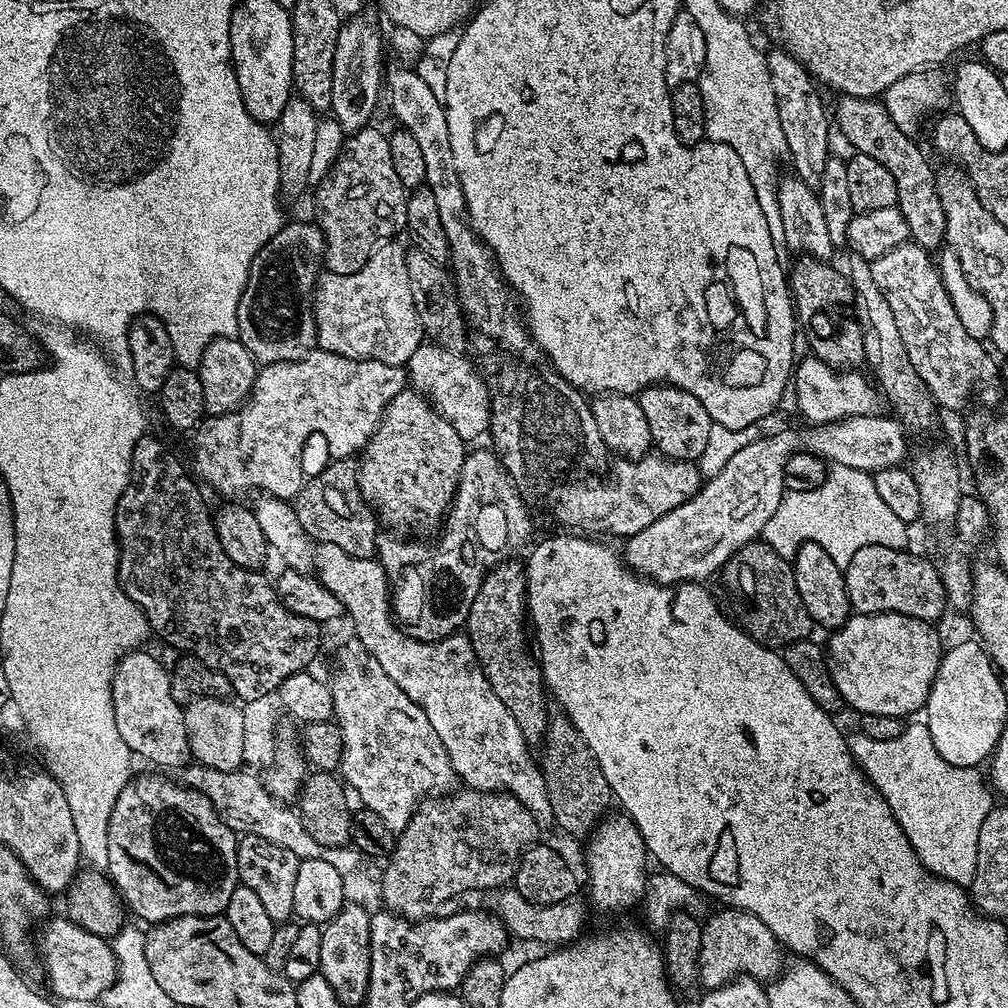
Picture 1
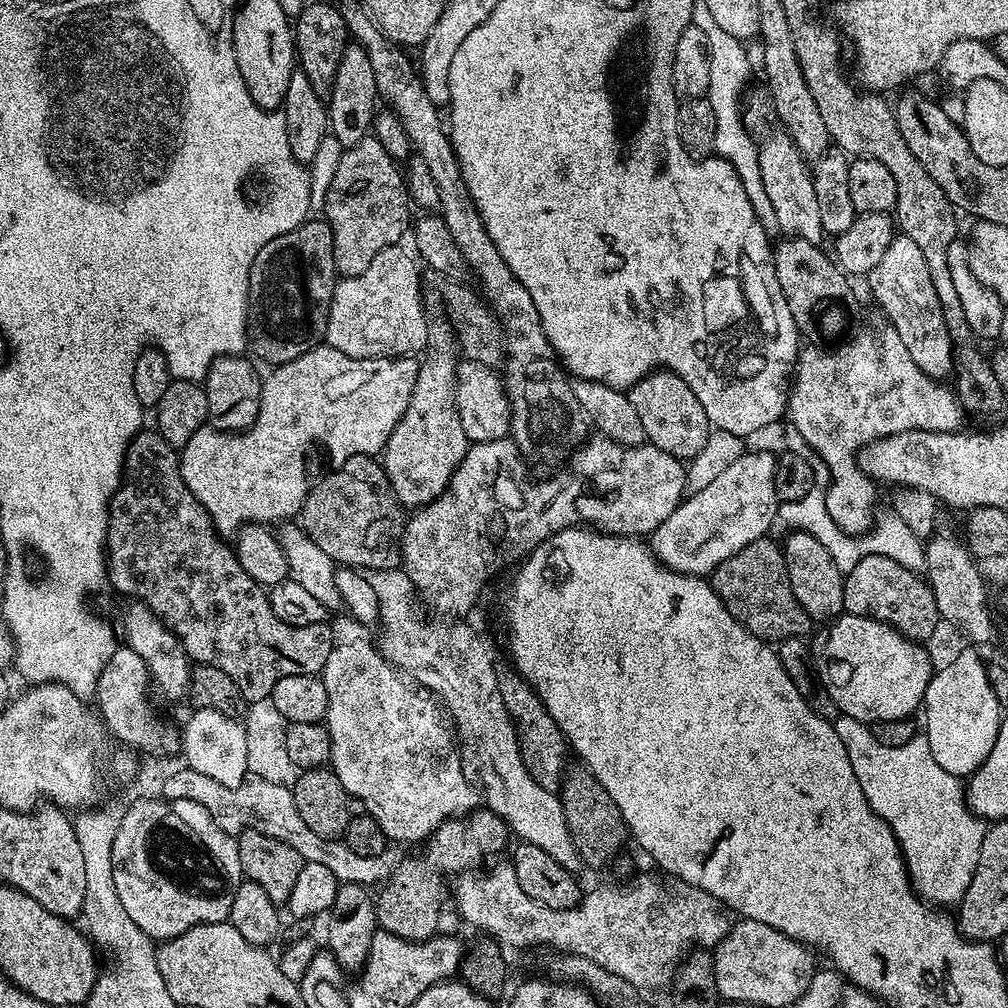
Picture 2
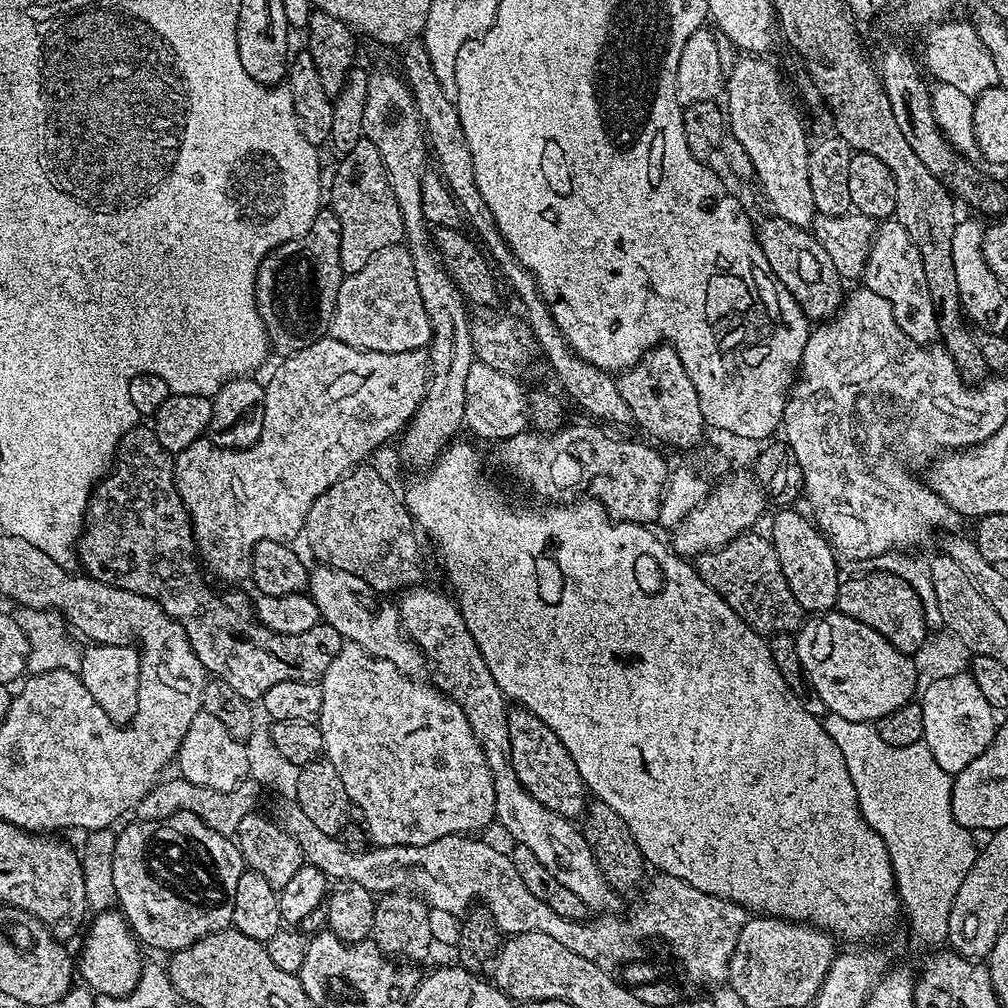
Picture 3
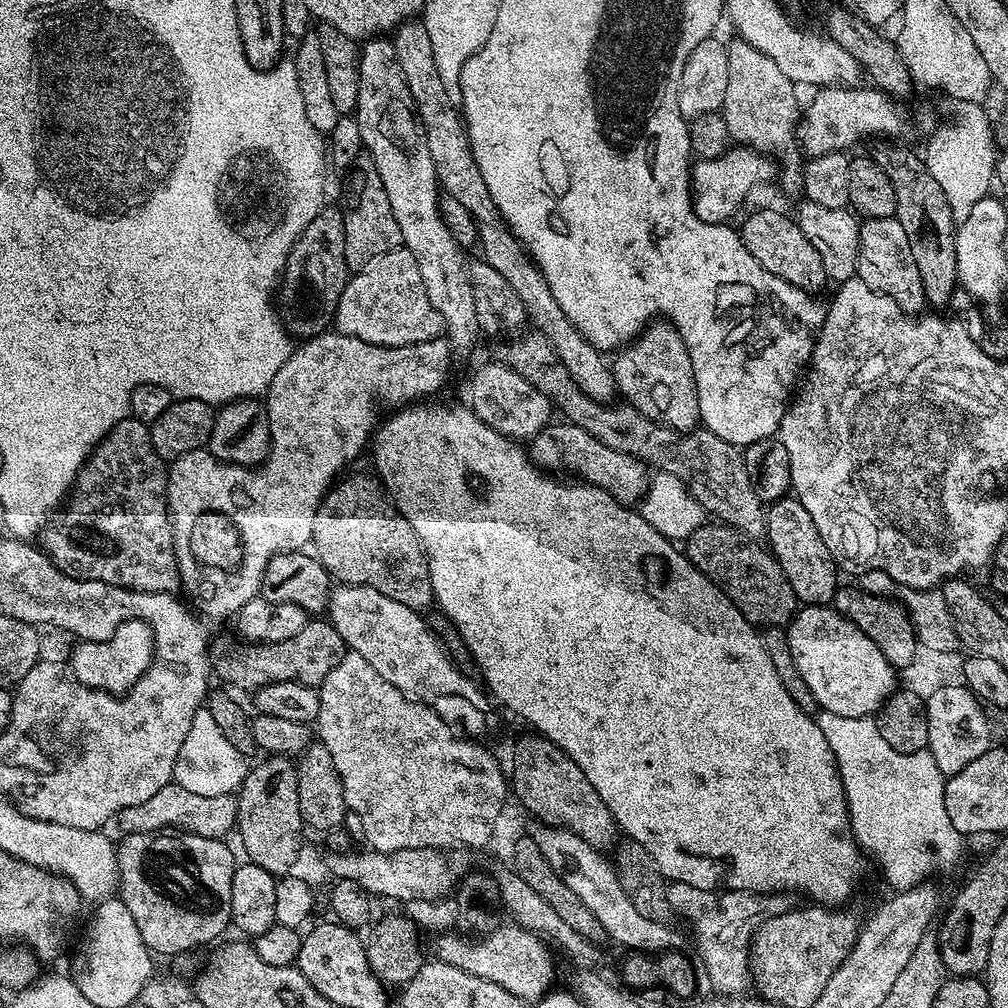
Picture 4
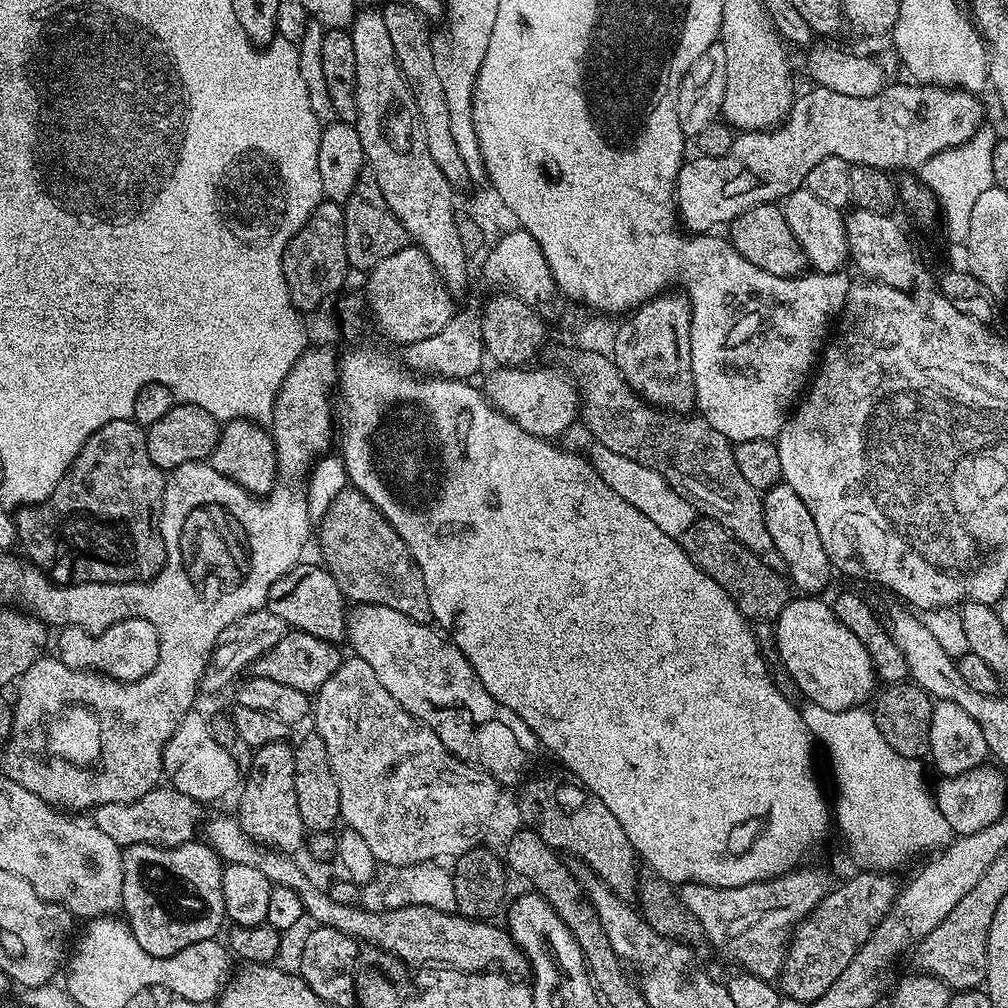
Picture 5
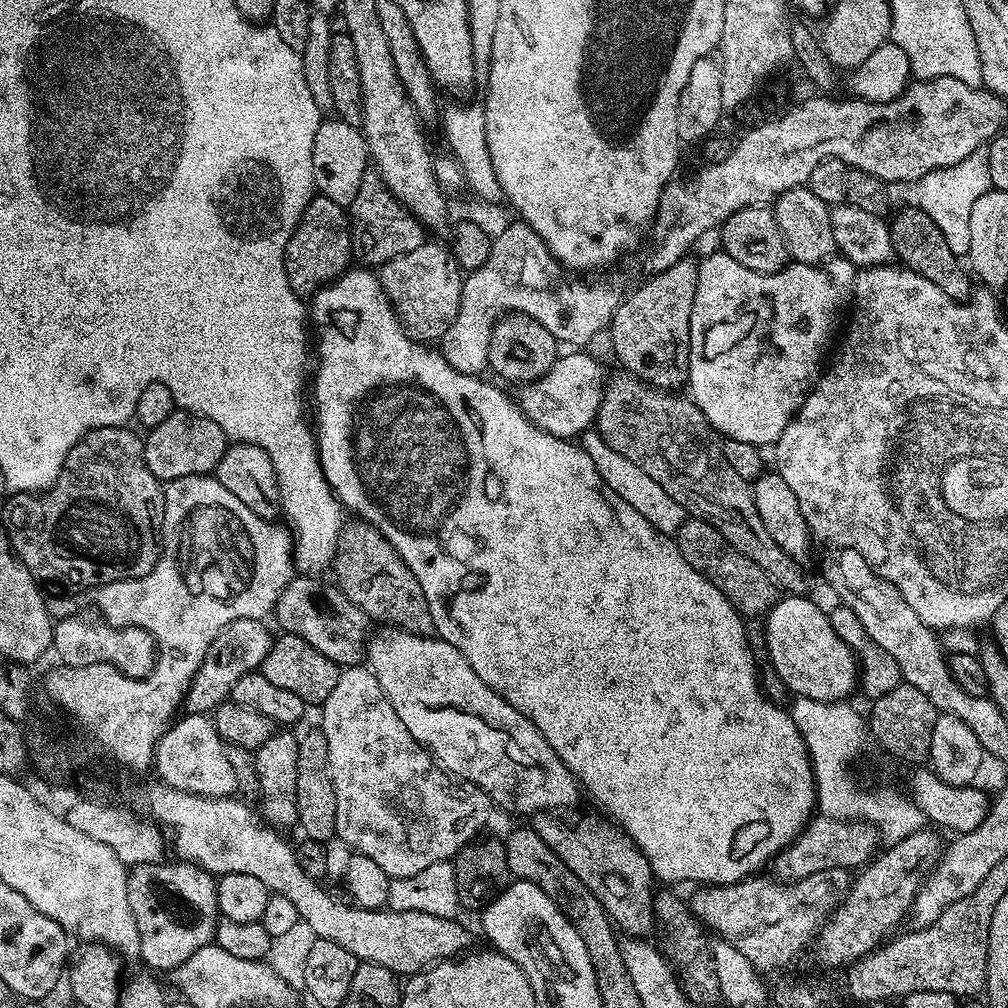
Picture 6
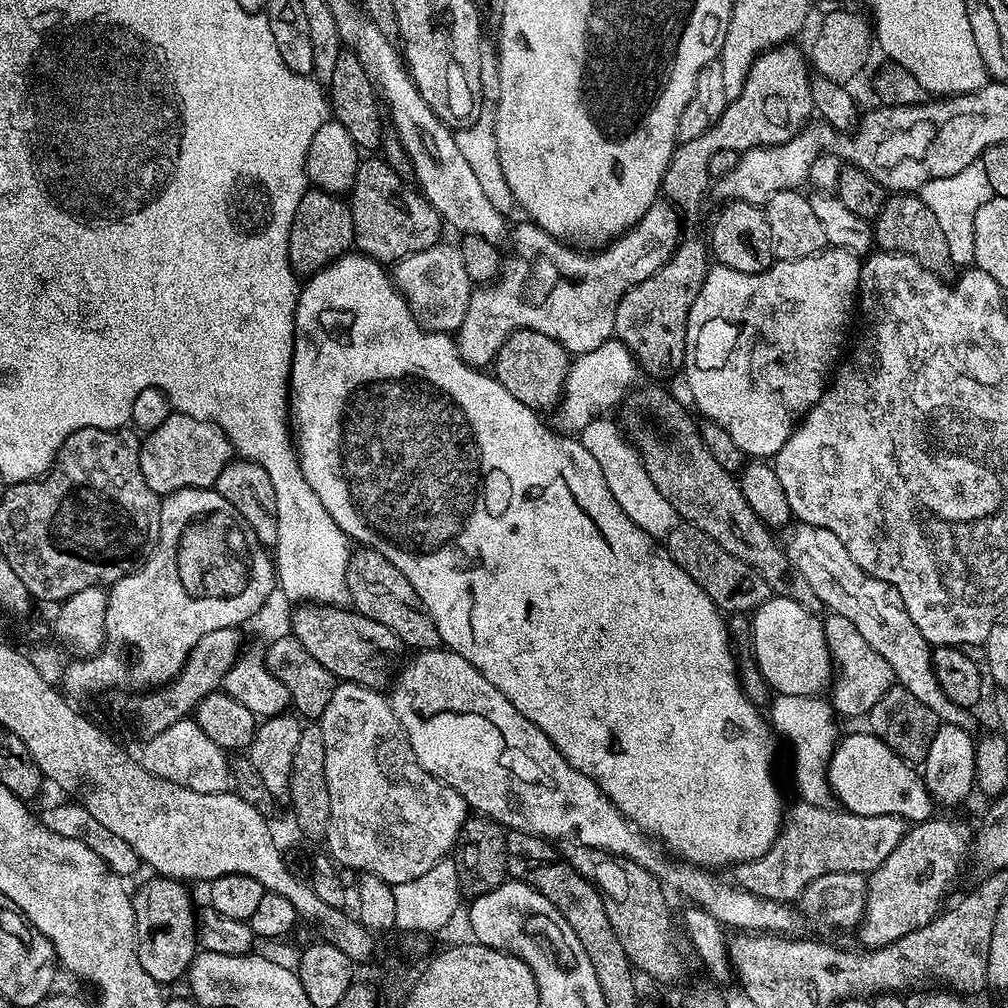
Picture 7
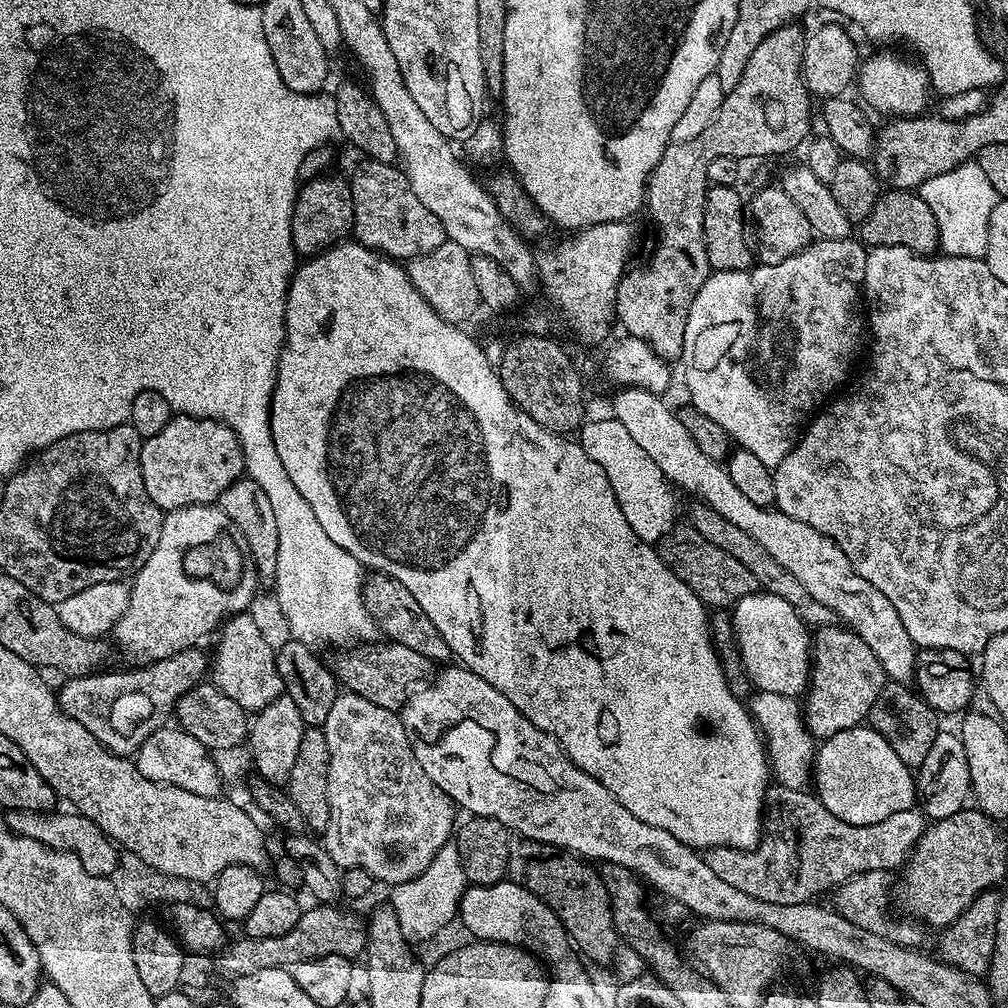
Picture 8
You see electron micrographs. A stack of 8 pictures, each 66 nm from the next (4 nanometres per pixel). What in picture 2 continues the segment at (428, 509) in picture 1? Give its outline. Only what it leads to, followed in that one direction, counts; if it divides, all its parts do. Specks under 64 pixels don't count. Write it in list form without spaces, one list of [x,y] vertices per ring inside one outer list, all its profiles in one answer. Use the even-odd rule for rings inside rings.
[[[443,311],[428,318],[428,346],[420,360],[414,394],[382,453],[388,486],[401,505],[423,506],[435,502],[446,490],[450,478],[468,453],[470,441],[456,409],[456,330]]]

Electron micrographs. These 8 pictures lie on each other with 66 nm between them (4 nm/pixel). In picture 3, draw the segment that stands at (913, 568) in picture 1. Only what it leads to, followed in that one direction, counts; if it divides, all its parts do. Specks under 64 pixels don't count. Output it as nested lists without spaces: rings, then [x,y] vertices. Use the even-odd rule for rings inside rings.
[[[891,570],[876,572],[873,576],[852,576],[849,580],[847,577],[841,583],[835,611],[870,626],[870,630],[878,630],[899,652],[916,653],[930,633],[930,621],[924,614],[919,594],[908,580]]]

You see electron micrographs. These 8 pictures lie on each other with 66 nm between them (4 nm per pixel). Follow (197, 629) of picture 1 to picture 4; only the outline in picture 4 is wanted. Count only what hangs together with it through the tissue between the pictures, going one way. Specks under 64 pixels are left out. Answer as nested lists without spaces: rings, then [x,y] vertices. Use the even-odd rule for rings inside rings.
[[[129,418],[118,421],[112,427],[112,431],[93,448],[88,459],[85,460],[83,466],[80,468],[80,473],[77,474],[76,480],[71,486],[70,495],[66,500],[67,508],[68,512],[61,511],[42,532],[42,541],[44,540],[44,544],[42,543],[43,551],[47,553],[49,559],[55,562],[58,570],[62,570],[67,576],[73,576],[79,580],[102,582],[107,587],[128,588],[131,592],[169,591],[170,585],[168,585],[168,580],[175,581],[178,573],[176,571],[176,551],[172,548],[172,529],[168,515],[168,468],[164,459],[154,450],[152,429],[149,425],[142,423],[140,420]],[[324,618],[313,619],[304,627],[302,634],[294,634],[294,638],[286,638],[286,642],[252,646],[247,650],[249,652],[239,652],[232,648],[225,656],[220,656],[217,660],[215,657],[215,675],[217,672],[226,683],[249,690],[278,682],[318,686],[326,678],[326,674],[330,674],[330,670],[334,670],[334,666],[342,662],[346,651],[342,634],[338,634],[332,623]]]

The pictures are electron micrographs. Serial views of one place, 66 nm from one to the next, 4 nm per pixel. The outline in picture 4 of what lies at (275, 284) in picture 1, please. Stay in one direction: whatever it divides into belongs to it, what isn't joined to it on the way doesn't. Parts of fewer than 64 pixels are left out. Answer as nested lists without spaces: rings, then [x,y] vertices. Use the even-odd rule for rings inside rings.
[[[325,206],[288,251],[288,261],[278,284],[278,311],[289,336],[318,336],[333,323],[349,275],[344,213],[339,207]]]

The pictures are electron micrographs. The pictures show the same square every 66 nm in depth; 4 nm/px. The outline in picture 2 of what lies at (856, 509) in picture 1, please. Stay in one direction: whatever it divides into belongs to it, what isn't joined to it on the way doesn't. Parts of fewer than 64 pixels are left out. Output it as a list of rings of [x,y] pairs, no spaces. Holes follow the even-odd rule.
[[[809,494],[801,500],[781,503],[778,508],[778,524],[779,527],[781,524],[784,530],[809,532],[814,538],[818,538],[818,542],[822,542],[822,546],[830,550],[830,558],[834,558],[838,570],[845,574],[864,556],[889,556],[894,558],[894,562],[898,562],[898,566],[906,566],[912,572],[923,573],[927,566],[922,540],[893,514],[887,514],[881,520],[879,517],[869,531],[858,536],[850,536],[836,525],[834,518],[828,513],[823,495]]]

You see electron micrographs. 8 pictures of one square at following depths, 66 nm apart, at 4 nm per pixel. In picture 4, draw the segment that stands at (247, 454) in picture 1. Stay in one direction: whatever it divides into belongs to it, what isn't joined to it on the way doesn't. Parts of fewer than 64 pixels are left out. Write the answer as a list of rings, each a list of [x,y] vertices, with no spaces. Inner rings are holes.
[[[325,330],[318,336],[309,336],[303,341],[301,346],[293,347],[292,353],[282,362],[282,370],[274,374],[274,382],[270,382],[266,393],[266,407],[268,409],[268,421],[270,422],[270,438],[272,448],[268,451],[268,457],[264,463],[255,468],[243,468],[237,464],[227,464],[218,458],[214,458],[212,453],[199,448],[190,454],[179,456],[171,461],[168,468],[168,515],[170,517],[170,527],[172,529],[172,548],[176,551],[176,571],[179,583],[184,583],[186,591],[192,595],[194,603],[200,607],[200,612],[204,616],[209,616],[212,620],[224,620],[239,612],[246,602],[250,602],[255,596],[260,595],[262,578],[266,566],[275,556],[284,552],[298,552],[309,547],[314,530],[314,514],[318,510],[320,501],[324,495],[333,487],[334,481],[341,475],[340,471],[359,454],[360,451],[369,447],[377,427],[376,411],[380,408],[380,400],[384,404],[389,404],[389,409],[396,410],[401,406],[407,406],[413,402],[423,401],[425,398],[432,398],[436,391],[448,380],[448,371],[452,368],[453,349],[447,339],[433,338],[423,340],[410,346],[398,346],[397,348],[383,348],[370,342],[362,342],[353,336],[344,336],[335,330]]]

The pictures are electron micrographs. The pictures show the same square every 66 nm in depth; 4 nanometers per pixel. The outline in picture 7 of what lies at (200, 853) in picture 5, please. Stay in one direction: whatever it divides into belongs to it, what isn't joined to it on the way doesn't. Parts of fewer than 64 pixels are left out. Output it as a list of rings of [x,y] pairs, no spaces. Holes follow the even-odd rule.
[[[151,878],[141,886],[132,896],[132,909],[136,919],[136,953],[138,962],[142,962],[142,970],[154,978],[161,986],[168,986],[176,979],[183,977],[187,973],[191,962],[198,953],[198,941],[196,939],[196,917],[197,909],[192,909],[192,900],[188,897],[188,892],[183,883],[179,880],[169,880],[167,878]]]

